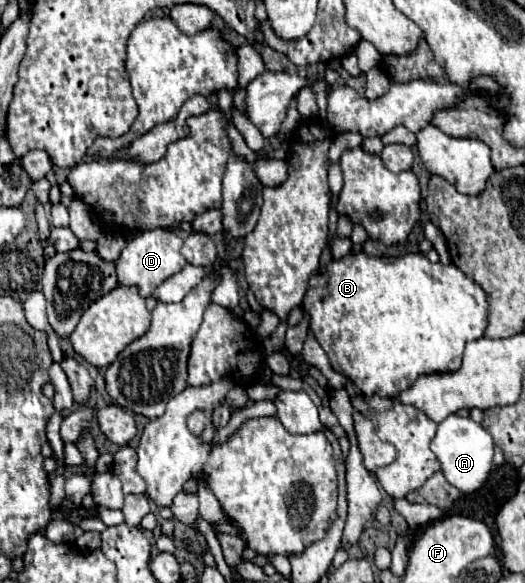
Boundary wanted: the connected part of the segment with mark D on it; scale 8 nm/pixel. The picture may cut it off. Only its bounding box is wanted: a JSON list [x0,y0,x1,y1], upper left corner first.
[117,230,187,298]

